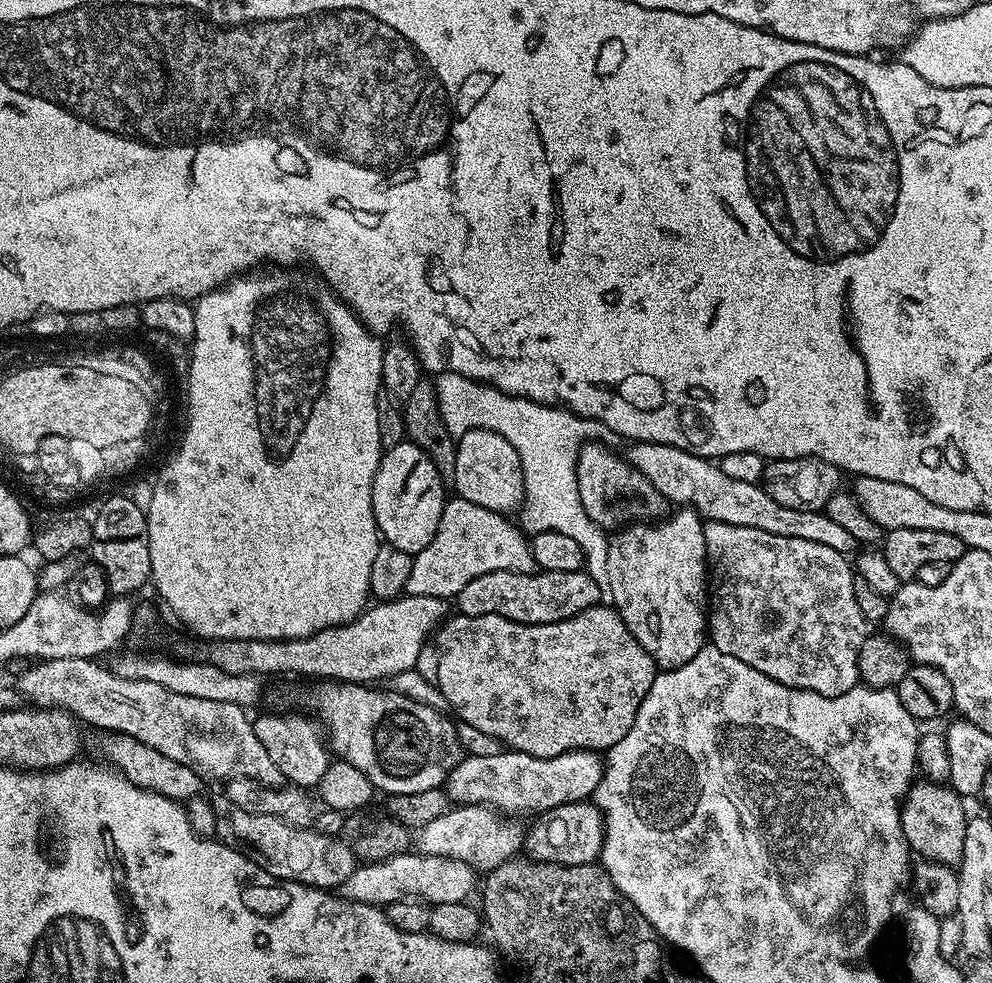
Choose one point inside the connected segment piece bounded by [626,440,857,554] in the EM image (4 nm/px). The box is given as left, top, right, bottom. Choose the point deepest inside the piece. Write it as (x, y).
(684, 479)

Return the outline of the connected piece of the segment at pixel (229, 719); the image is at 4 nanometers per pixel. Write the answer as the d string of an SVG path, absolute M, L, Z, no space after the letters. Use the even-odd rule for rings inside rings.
M54 658L31 663L17 680L14 687L21 697L24 696L31 705L41 708L65 708L85 725L93 724L96 730L121 732L138 742L150 746L168 758L182 763L194 770L201 780L226 780L238 776L246 776L258 781L268 788L281 787L285 778L278 767L271 761L262 743L254 732L254 723L243 707L236 703L205 700L172 692L160 684L148 681L131 681L120 678L112 672L111 667L98 664L95 659L88 658Z

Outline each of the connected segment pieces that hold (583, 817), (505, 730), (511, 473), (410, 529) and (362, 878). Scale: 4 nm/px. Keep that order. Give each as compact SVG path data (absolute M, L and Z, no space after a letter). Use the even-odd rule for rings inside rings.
M579 800L573 804L554 806L539 813L522 836L522 852L527 859L554 862L562 866L595 864L604 841L604 825L595 803Z
M604 607L587 608L582 610L580 614L574 614L572 618L549 624L523 624L522 622L514 622L510 618L502 618L498 614L482 614L481 616L456 614L447 622L441 623L434 636L434 643L437 650L440 651L438 654L438 678L434 683L445 696L447 707L456 711L457 717L455 716L455 719L461 725L463 725L462 723L469 724L474 731L481 732L482 735L489 736L492 740L501 740L504 743L501 745L505 749L525 752L538 758L554 758L558 754L581 750L600 752L613 748L615 744L622 742L622 738L626 738L626 730L630 730L636 717L636 710L642 702L642 698L646 696L654 682L658 669L652 656L646 654L646 650L642 650L640 643L632 637L626 622L622 622L615 607Z
M475 428L457 437L452 487L461 500L485 506L501 514L513 513L521 507L524 498L521 460L514 446L496 431L485 428Z
M405 438L398 446L387 449L378 462L372 491L376 528L383 543L411 554L426 550L442 518L442 510L446 503L444 488L446 482L438 474L434 462L417 444Z
M409 850L384 861L361 863L338 887L339 895L359 904L387 906L409 898L419 898L429 905L467 901L472 887L478 884L477 873L468 864L449 856L426 856Z

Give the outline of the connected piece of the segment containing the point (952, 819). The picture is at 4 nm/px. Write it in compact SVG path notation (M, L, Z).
M917 779L904 793L900 805L900 825L909 849L925 861L959 865L962 842L966 840L966 826L970 819L969 813L964 813L964 804L962 797L947 783Z

